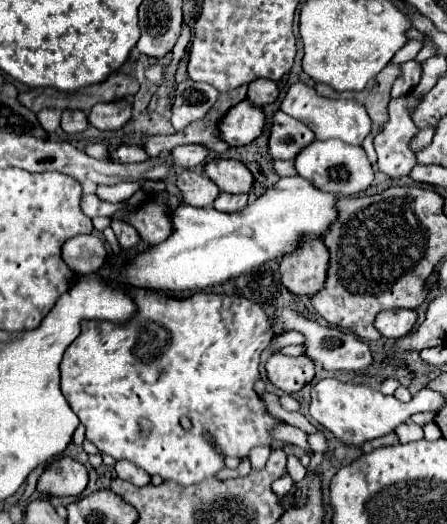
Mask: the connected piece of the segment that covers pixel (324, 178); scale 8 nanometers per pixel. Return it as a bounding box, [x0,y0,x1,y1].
[295,141,373,197]

